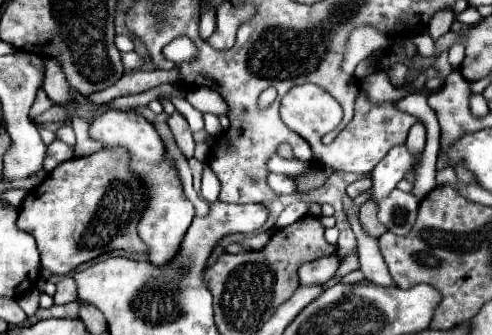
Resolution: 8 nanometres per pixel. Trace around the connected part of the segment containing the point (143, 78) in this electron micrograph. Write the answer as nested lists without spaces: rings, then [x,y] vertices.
[[[160,69],[136,71],[136,73],[130,73],[130,75],[124,75],[112,87],[108,87],[104,91],[98,91],[98,93],[92,93],[88,99],[94,101],[94,103],[106,103],[106,101],[110,101],[114,97],[120,97],[120,95],[142,93],[142,91],[148,91],[148,89],[152,89],[156,85],[178,83],[178,81],[180,81],[180,77],[176,75],[176,69],[172,69],[172,71],[160,71]]]

